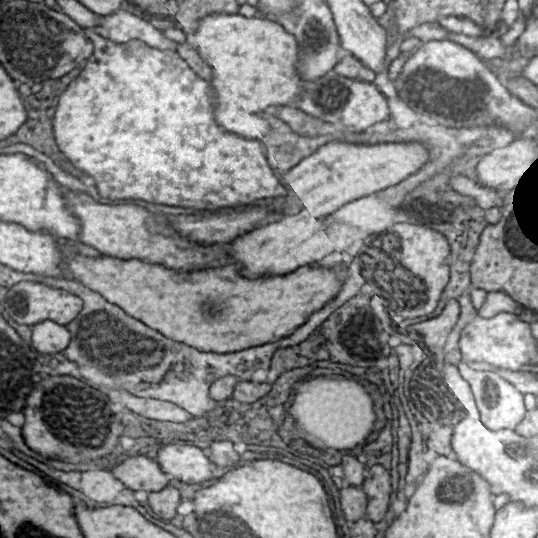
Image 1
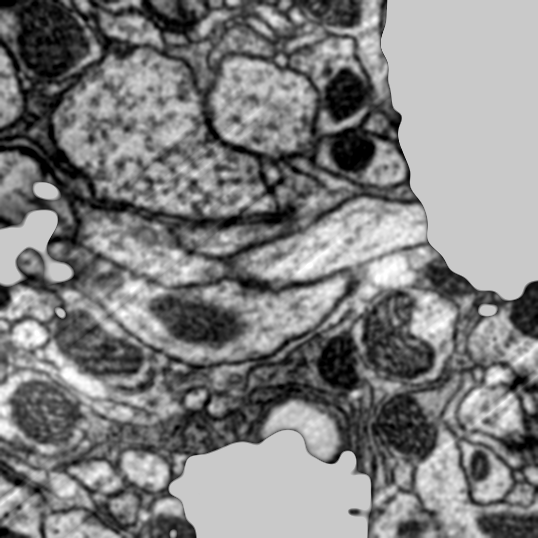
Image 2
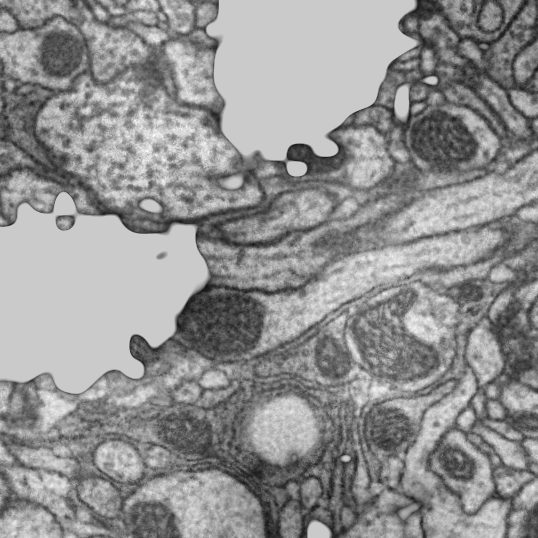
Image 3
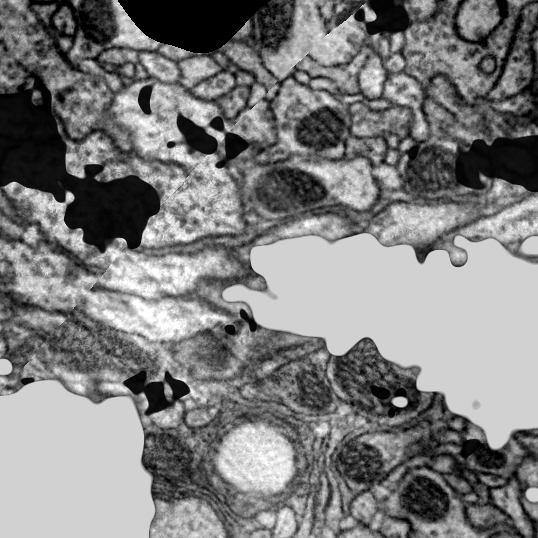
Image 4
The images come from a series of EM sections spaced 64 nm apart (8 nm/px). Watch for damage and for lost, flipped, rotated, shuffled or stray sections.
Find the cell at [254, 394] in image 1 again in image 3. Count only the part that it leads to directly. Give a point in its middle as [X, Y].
[211, 398]

